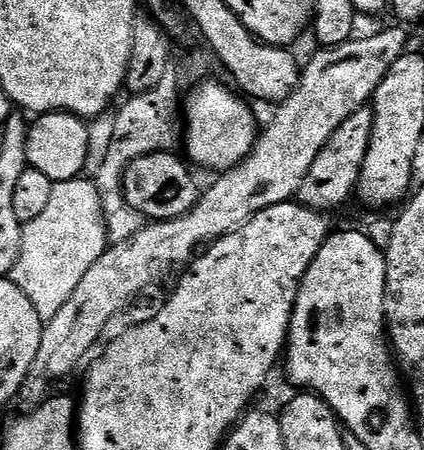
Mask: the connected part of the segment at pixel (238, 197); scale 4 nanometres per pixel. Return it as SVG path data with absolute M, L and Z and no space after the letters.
M385 30L374 38L357 36L341 46L318 49L318 54L309 63L304 63L301 82L295 92L276 107L277 115L270 120L266 130L264 127L260 131L257 144L245 161L233 170L224 171L220 176L214 177L217 179L214 180L213 187L206 194L204 191L200 195L191 212L166 222L150 221L142 230L135 232L131 240L110 245L105 254L99 256L95 264L91 264L87 276L79 280L79 288L71 292L71 300L67 300L67 304L63 304L63 308L59 308L59 312L55 312L55 316L44 323L39 352L35 352L35 364L31 364L31 372L21 385L20 401L25 401L29 408L41 406L54 393L53 382L71 377L77 369L80 371L86 365L85 357L96 348L101 333L109 326L109 321L120 310L127 309L148 286L155 285L164 274L169 274L172 270L180 271L206 244L212 244L218 238L235 232L259 212L275 204L290 201L300 191L311 164L315 164L315 156L319 156L327 140L331 140L335 128L339 128L339 124L343 124L343 120L347 120L351 112L359 112L370 105L373 93L379 88L383 76L387 76L391 64L395 64L395 60L399 60L399 56L406 53L406 50L405 34L401 30Z

